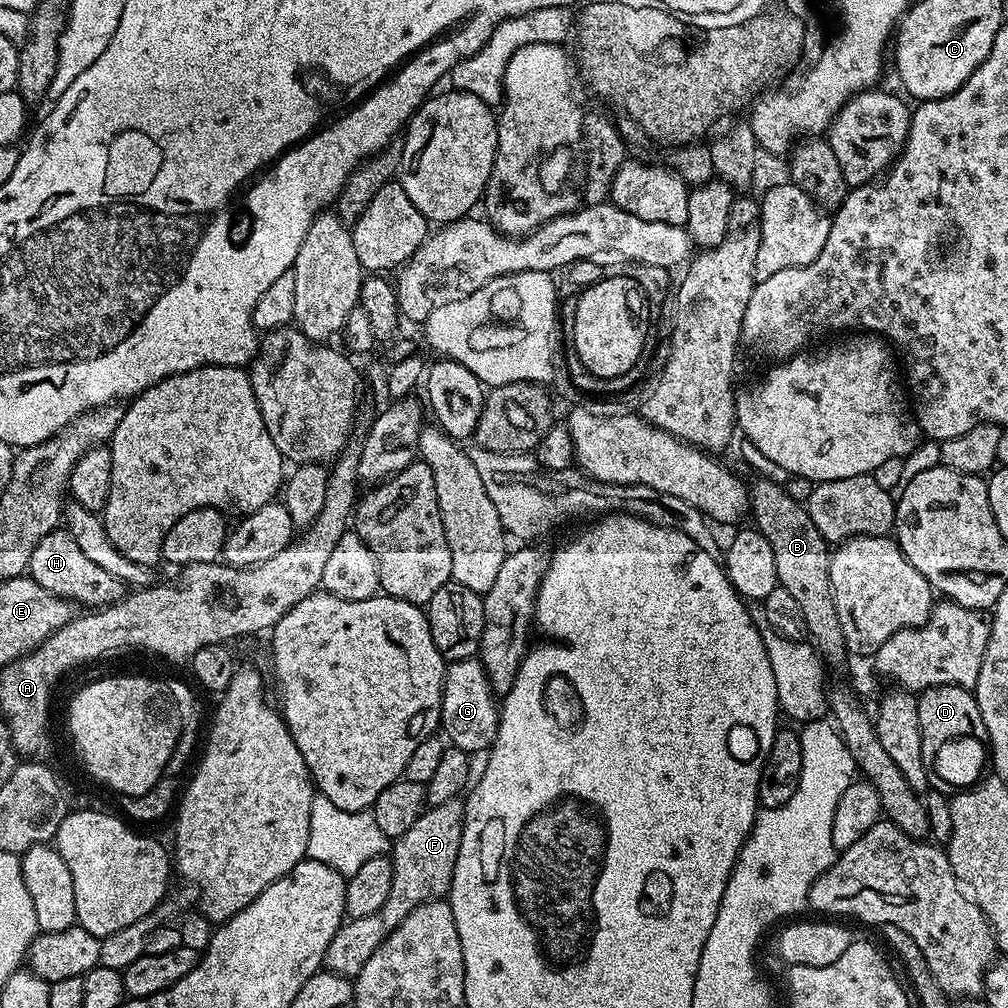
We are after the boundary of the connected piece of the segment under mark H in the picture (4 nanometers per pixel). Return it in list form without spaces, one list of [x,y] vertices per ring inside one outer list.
[[[57,530],[46,534],[34,548],[34,554],[30,554],[27,575],[31,576],[38,586],[50,590],[50,594],[60,596],[63,600],[73,605],[85,604],[88,610],[99,610],[116,604],[124,599],[126,585],[114,574],[102,570],[91,558],[86,558],[82,550],[78,550],[78,542],[74,542],[72,535],[67,530]]]

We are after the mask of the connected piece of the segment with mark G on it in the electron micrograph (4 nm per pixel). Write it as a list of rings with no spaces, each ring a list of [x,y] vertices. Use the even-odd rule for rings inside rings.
[[[480,659],[451,661],[444,670],[444,689],[440,707],[440,728],[447,743],[469,754],[487,752],[496,740],[499,725],[498,700]]]

